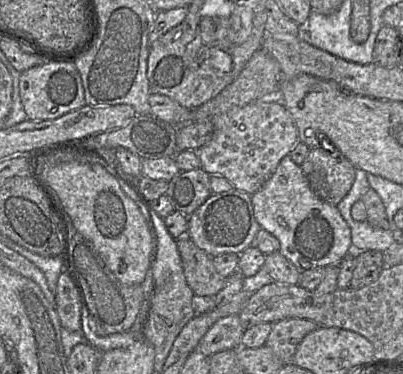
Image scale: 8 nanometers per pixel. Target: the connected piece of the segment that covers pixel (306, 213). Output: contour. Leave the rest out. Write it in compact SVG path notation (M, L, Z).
M289 155L282 158L272 176L251 195L254 217L262 229L273 234L280 242L279 252L295 265L299 273L316 267L339 264L352 249L351 230L336 206L322 201L311 190L301 166Z

